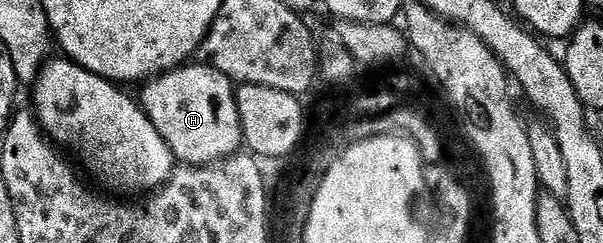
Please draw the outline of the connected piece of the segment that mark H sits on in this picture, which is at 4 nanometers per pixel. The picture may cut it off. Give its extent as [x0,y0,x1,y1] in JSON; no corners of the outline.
[141,63,243,165]

